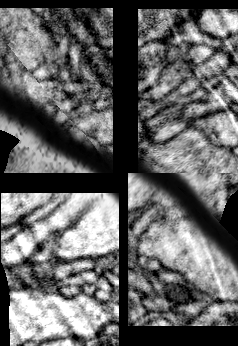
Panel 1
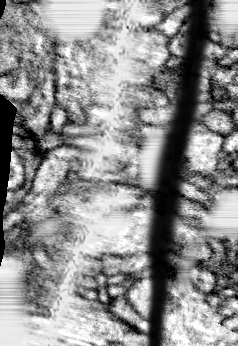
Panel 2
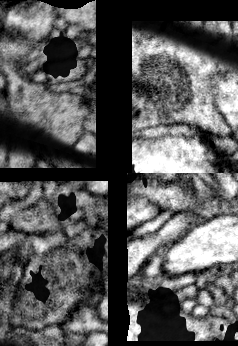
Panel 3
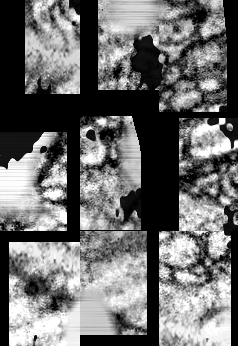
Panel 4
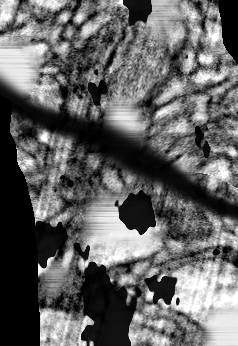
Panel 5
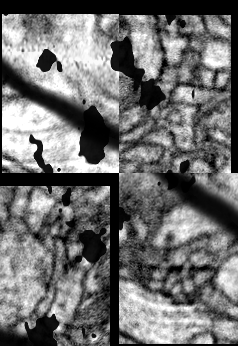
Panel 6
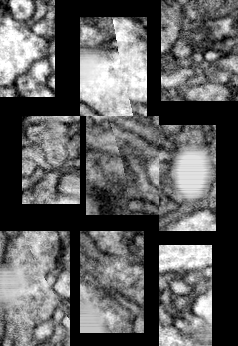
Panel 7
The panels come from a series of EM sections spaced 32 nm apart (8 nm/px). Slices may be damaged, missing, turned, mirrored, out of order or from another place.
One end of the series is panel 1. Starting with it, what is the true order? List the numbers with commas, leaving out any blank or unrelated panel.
1, 3, 4, 5, 7, 6, 2

